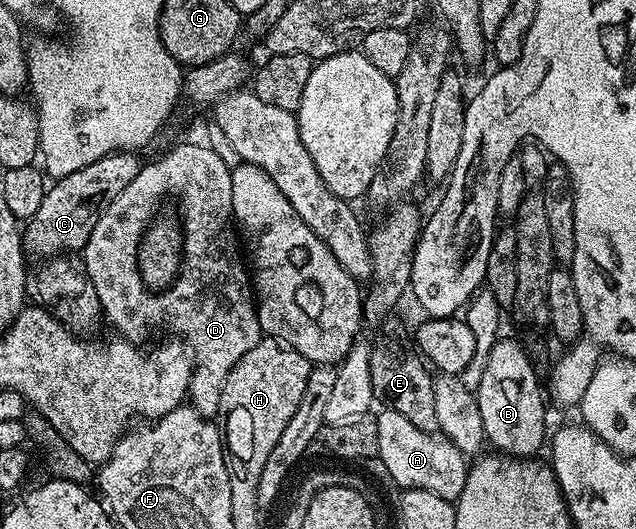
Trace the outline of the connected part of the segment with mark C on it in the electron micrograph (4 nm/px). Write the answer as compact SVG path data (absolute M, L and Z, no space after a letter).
M132 152L107 154L102 156L102 160L94 160L94 164L86 164L86 168L78 168L78 172L70 172L70 176L55 179L45 189L44 199L38 212L34 212L34 216L27 219L23 227L22 243L25 251L29 255L37 254L37 259L40 260L83 251L84 245L90 240L90 232L94 232L94 224L98 224L98 216L102 216L102 212L110 208L110 200L114 200L114 196L118 196L118 192L122 192L122 188L126 188L126 184L130 184L134 176L138 176L142 162L136 157L137 155Z

